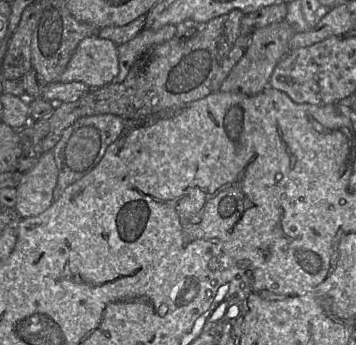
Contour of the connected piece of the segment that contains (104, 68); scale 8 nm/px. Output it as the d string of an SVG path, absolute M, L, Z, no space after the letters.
M98 36L83 39L60 77L62 83L82 82L91 89L115 82L119 74L117 47Z

